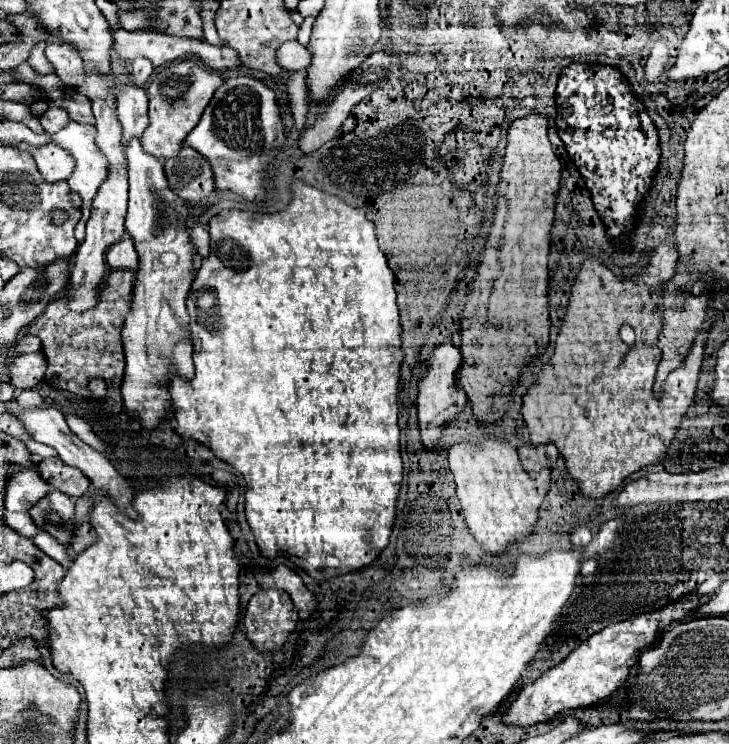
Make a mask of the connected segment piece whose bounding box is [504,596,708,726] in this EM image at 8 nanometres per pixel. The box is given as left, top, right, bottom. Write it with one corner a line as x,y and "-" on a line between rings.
708,596
682,598
680,602
674,602
656,612
640,614
632,620
606,626
598,634
584,640
574,652
570,652
570,656
562,664
550,668
536,682
522,688
518,698
506,708
504,722
516,724
516,726
532,726
534,722
550,722
562,710
584,708
584,706
598,704
600,700
606,700
610,694
614,694
624,684
624,680
630,674
630,668
638,666
640,652
652,646
664,632
668,632
674,622
680,622
696,614
696,610
706,600

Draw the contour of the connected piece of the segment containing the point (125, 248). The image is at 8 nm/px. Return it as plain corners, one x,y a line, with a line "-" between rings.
122,238
118,240
116,244
112,244
106,252
106,262
118,270
118,268
126,268
126,270
132,270
136,272
138,268
138,254
136,254
136,248
132,244
132,238

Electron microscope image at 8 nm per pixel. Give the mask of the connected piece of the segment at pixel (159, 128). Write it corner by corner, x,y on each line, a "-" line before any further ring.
182,60
182,78
168,78
166,72
156,74
148,84
150,126
140,138
142,150
154,158
168,158
174,156
174,152
180,152
184,138
198,124
204,108
222,82
224,80
218,72
204,68
194,60

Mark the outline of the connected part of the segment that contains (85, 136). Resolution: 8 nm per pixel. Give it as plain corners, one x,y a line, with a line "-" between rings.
68,122
66,128
62,128
56,134
52,134
52,142
60,144
64,150
68,150
74,156
74,160
76,160
76,168
74,168
74,174
68,178
68,186
70,186
72,192
78,192
82,196
82,200
84,200
84,204
82,204
82,208
84,208
84,220
80,220
78,226
76,226
76,240
84,242
84,238
86,238
84,230
86,230
86,222
90,218
92,200
94,200
98,188
102,186
102,180
106,180
106,172
108,172
108,168
106,168
106,156
102,156
102,152
98,152
98,146
94,144
94,126
90,126
90,124

